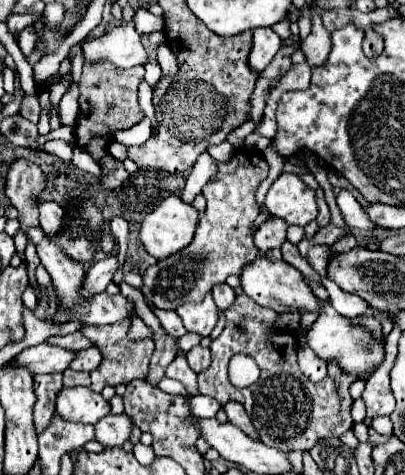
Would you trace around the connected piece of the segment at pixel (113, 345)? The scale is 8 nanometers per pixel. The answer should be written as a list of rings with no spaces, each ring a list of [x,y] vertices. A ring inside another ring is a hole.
[[[126,321],[118,323],[118,325],[102,325],[102,327],[88,325],[88,327],[84,327],[82,333],[94,345],[98,345],[98,349],[102,351],[104,361],[96,371],[90,371],[90,373],[78,373],[78,371],[66,369],[64,371],[64,387],[82,385],[82,387],[88,387],[92,391],[102,391],[106,385],[116,387],[120,383],[128,385],[134,379],[144,379],[148,375],[148,363],[150,363],[150,355],[154,351],[154,341],[152,339],[132,341],[132,339],[128,339],[128,329],[130,329],[130,323],[126,323]]]

